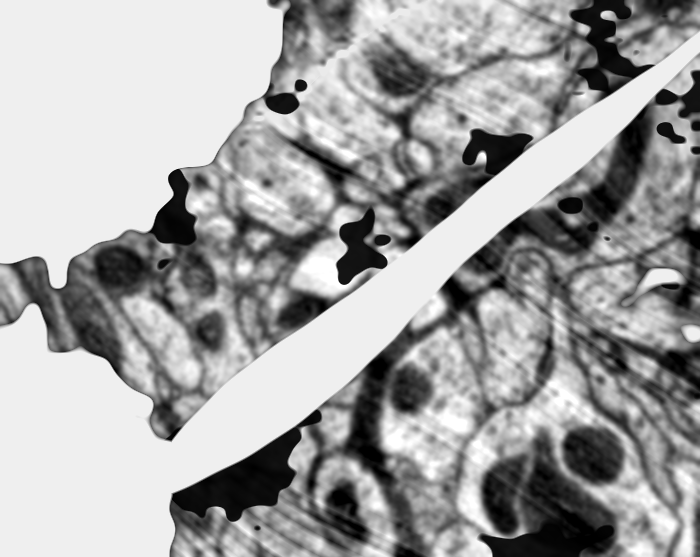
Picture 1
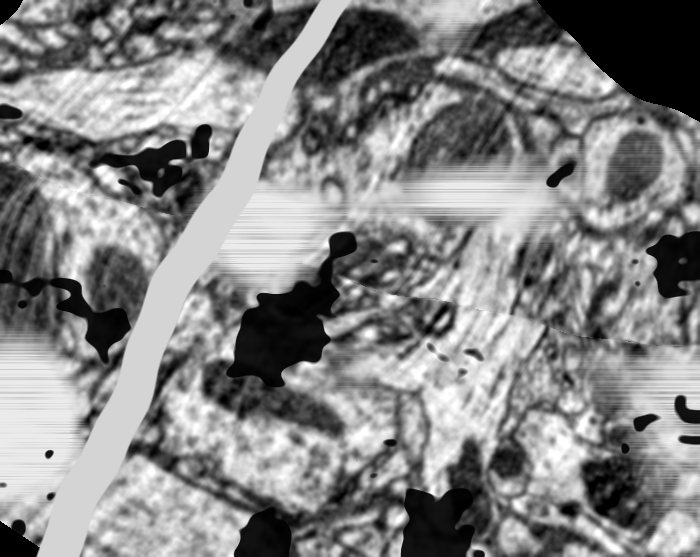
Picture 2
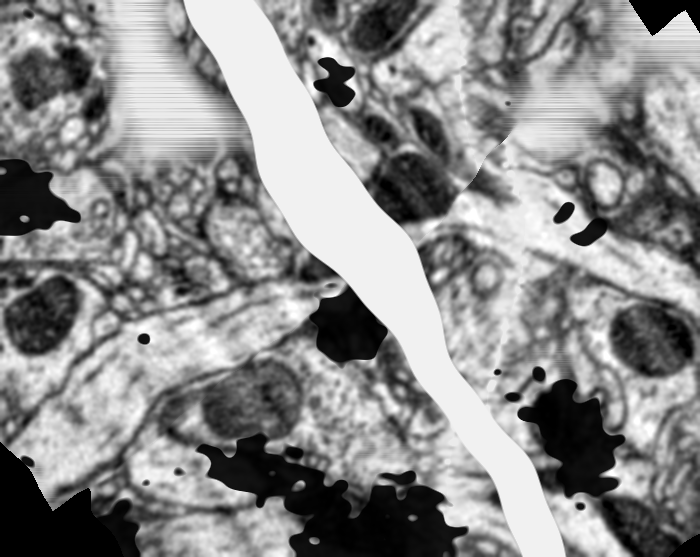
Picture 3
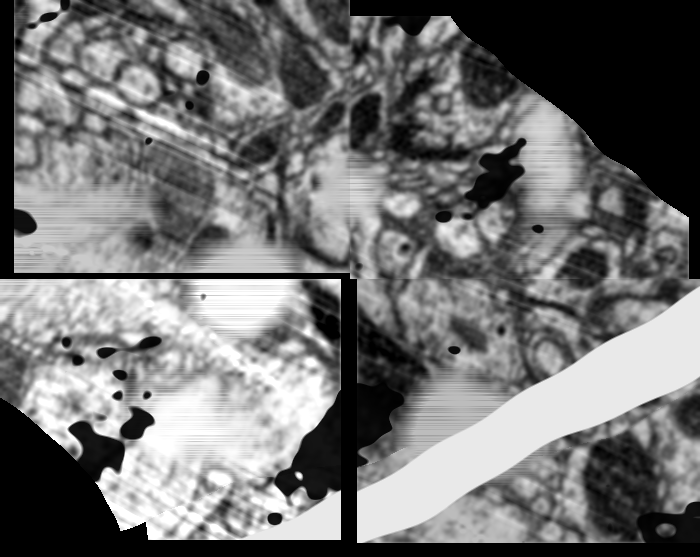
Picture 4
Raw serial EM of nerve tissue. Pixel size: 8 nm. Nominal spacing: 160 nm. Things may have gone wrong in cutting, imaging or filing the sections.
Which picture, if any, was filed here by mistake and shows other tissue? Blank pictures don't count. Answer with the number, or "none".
1

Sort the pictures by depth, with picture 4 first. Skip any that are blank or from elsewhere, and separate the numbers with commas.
4, 3, 2

